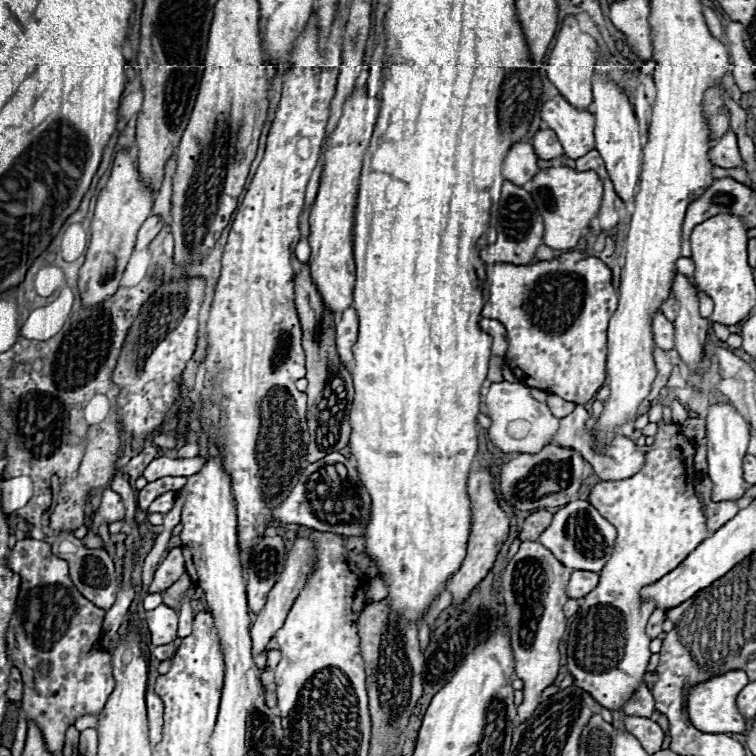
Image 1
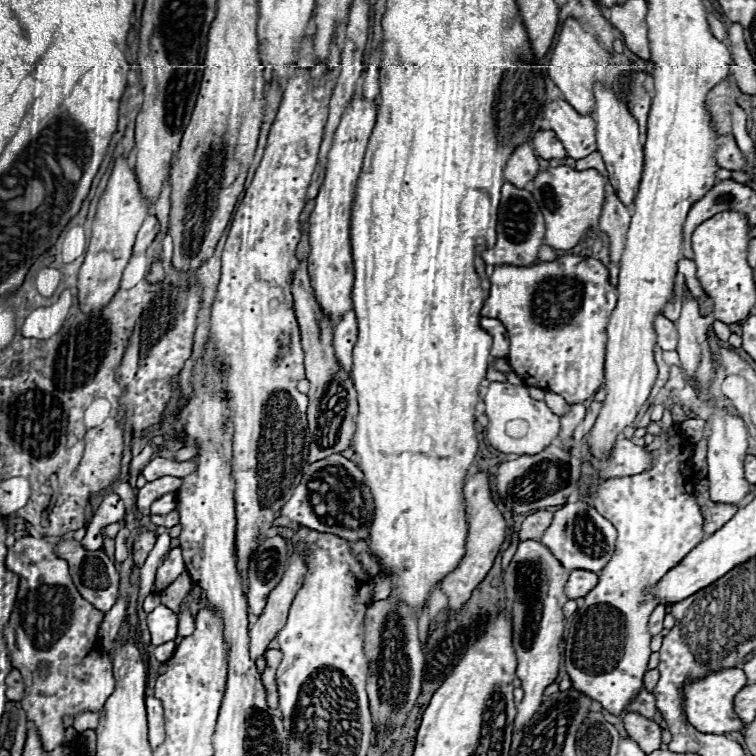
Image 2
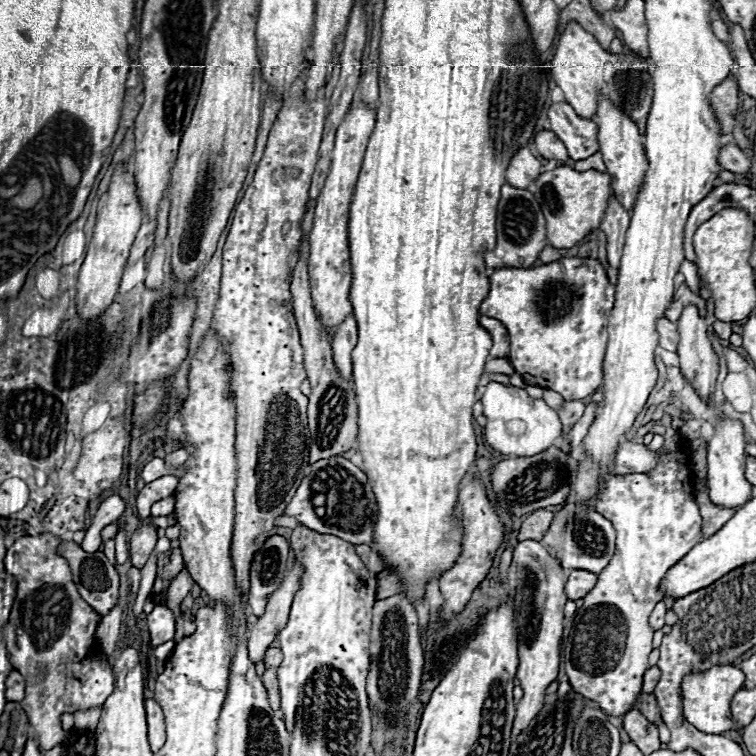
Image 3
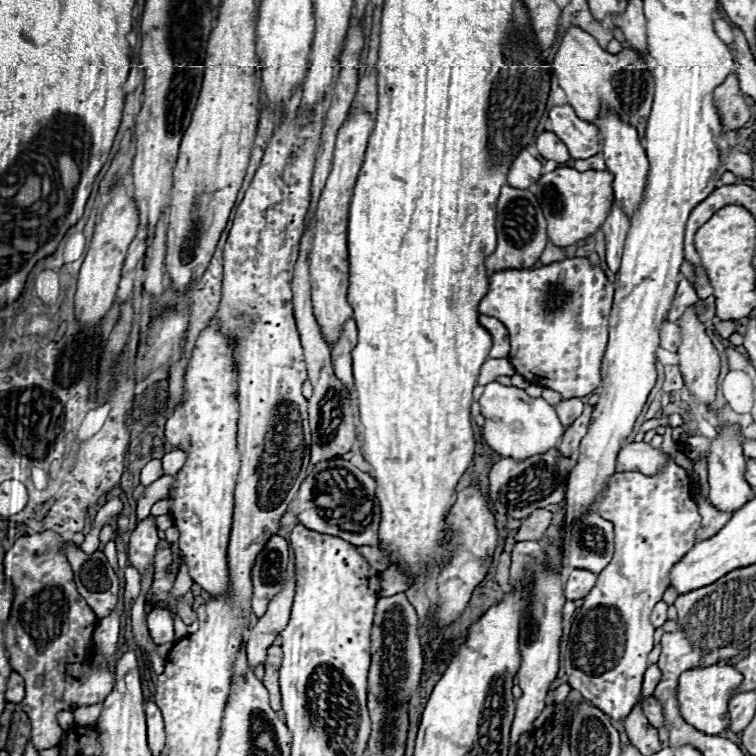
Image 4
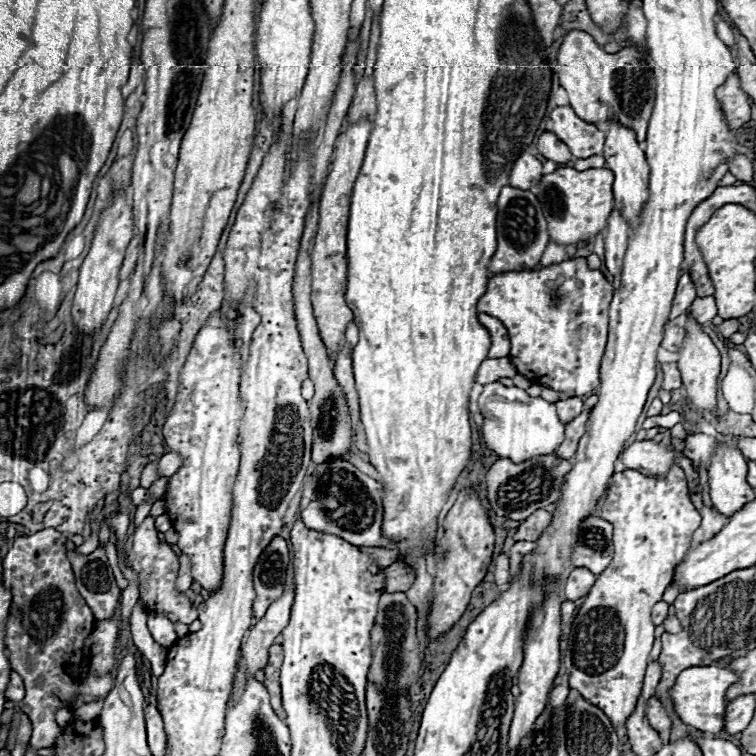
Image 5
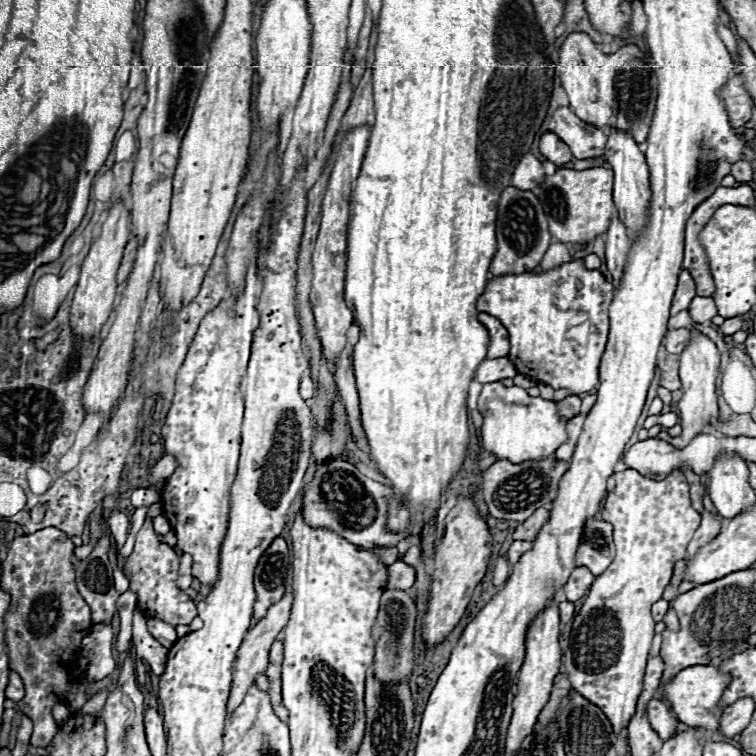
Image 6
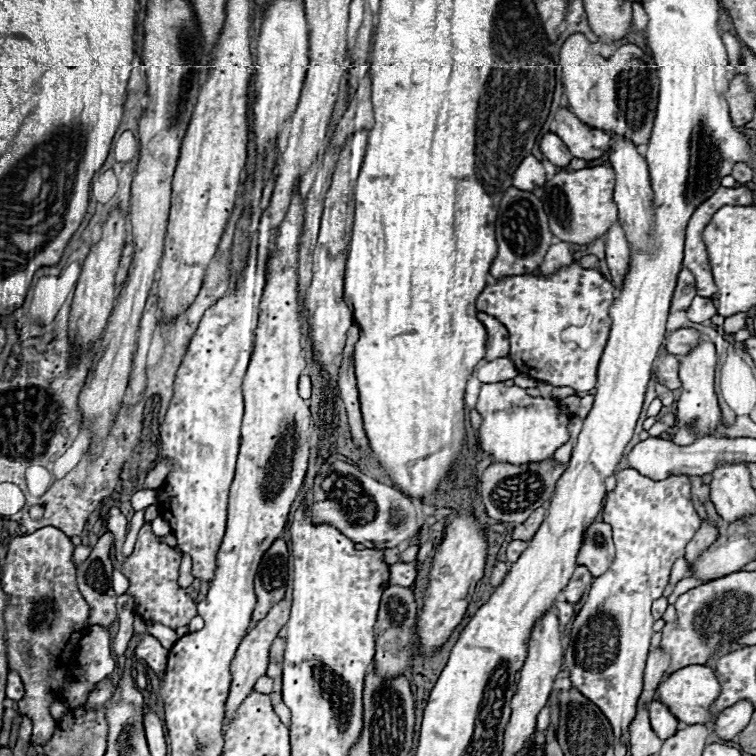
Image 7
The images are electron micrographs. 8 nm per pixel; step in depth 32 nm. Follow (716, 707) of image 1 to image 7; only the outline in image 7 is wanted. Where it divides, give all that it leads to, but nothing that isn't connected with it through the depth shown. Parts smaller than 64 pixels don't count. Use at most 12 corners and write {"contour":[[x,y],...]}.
{"contour":[[686,666],[658,686],[658,700],[684,724],[716,724],[720,678]]}

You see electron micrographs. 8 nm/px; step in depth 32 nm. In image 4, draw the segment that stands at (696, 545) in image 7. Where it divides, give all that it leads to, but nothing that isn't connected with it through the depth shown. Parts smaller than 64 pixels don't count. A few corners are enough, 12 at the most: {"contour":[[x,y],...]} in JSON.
{"contour":[[704,496],[698,500],[702,530],[698,542],[714,536],[732,516],[712,506]]}

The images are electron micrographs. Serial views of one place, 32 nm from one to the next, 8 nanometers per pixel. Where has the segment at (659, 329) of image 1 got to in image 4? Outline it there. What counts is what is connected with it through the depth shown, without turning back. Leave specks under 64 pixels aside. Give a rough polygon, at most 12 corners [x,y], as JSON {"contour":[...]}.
{"contour":[[674,322],[660,324],[660,346],[676,352],[680,328]]}

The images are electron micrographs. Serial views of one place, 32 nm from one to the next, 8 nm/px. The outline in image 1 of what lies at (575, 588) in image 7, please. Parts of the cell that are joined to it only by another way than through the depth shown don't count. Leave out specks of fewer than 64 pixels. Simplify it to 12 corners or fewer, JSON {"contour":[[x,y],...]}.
{"contour":[[576,570],[566,586],[570,598],[582,598],[598,586],[596,572]]}

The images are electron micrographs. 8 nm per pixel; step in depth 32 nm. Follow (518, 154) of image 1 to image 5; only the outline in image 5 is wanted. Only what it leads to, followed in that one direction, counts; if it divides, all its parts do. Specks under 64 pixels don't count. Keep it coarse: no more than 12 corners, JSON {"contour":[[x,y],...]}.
{"contour":[[522,152],[510,186],[528,190],[542,178],[542,162]]}

